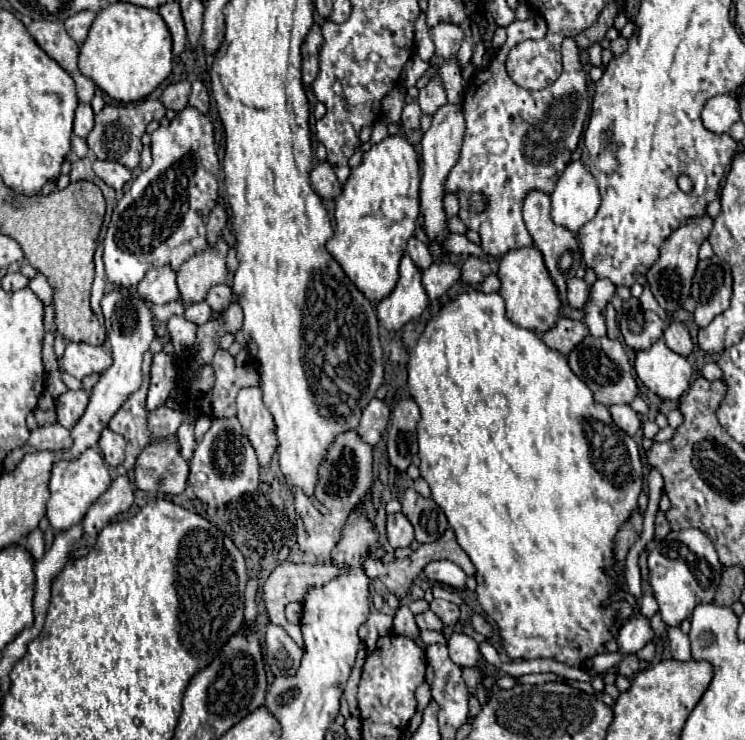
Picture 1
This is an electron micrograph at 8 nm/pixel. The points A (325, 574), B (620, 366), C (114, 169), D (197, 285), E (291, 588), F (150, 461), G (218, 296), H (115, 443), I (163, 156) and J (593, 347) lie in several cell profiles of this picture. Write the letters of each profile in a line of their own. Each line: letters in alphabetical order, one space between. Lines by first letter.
A E
B J
C
D
F
G
H
I

